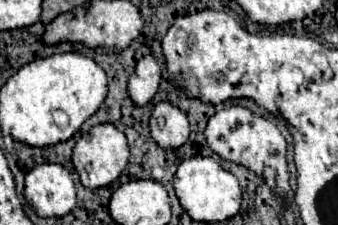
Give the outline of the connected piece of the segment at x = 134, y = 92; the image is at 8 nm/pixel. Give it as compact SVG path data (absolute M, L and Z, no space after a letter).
M146 54L138 60L136 70L128 78L128 96L136 106L148 104L158 92L160 84L160 66L156 64L152 54Z

